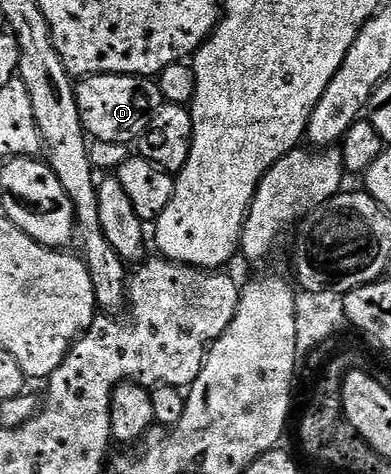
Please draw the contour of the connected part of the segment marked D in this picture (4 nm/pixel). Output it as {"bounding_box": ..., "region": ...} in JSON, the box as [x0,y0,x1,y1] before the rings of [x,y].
{"bounding_box":[75,73,165,145],"region":[[[107,73],[77,80],[75,87],[78,115],[84,124],[84,132],[93,142],[101,141],[104,145],[128,145],[131,141],[132,144],[139,142],[148,126],[153,124],[155,117],[152,116],[159,111],[160,105],[165,104],[159,84],[150,77],[131,77],[121,73]]]}

